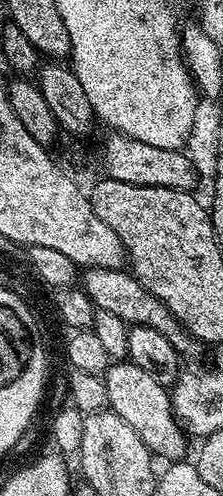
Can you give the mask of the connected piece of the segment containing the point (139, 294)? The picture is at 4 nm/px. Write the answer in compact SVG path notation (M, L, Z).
M88 267L81 275L81 288L88 295L98 310L113 313L121 317L129 325L136 327L152 327L173 345L173 349L184 360L199 359L205 351L204 344L195 339L187 330L169 313L169 309L153 293L149 293L141 286L130 270L115 267Z

